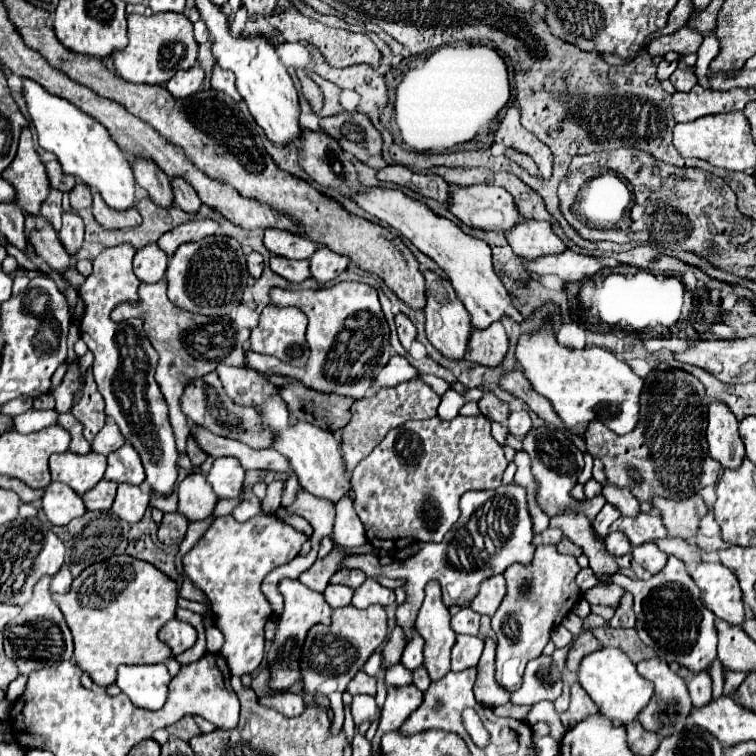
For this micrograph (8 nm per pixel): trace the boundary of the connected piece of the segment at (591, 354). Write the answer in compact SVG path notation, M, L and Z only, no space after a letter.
M546 324L546 328L532 336L520 336L516 358L524 368L524 376L530 380L532 388L552 402L566 428L590 424L592 420L600 420L616 434L628 434L636 428L644 380L610 350L596 346L584 350L564 348L556 342L550 324Z

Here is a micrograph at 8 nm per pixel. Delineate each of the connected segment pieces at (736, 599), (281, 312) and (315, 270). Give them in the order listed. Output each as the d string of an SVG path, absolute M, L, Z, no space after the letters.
M686 564L688 574L704 594L704 606L714 612L714 616L730 622L742 624L744 620L744 604L742 604L742 590L738 580L726 566L718 564Z
M268 304L260 314L260 324L250 334L250 348L248 350L258 352L258 354L276 356L278 360L292 364L292 366L304 366L306 358L310 356L310 348L306 346L306 338L304 338L306 324L308 324L306 316L300 310L278 308L278 306Z
M324 246L318 248L314 252L314 256L310 258L310 274L318 284L326 284L330 280L334 280L340 272L346 270L348 266L348 258L342 254L334 254L332 250L326 250Z

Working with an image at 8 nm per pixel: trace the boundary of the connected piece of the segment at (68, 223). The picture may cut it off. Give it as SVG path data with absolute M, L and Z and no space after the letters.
M68 212L62 216L62 230L58 234L62 246L66 248L66 252L70 254L70 258L76 256L76 252L82 248L84 242L84 226L82 226L82 218L78 218L76 212Z

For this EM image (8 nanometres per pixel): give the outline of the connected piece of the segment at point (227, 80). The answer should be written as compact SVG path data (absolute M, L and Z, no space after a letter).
M214 64L210 84L212 84L212 88L214 88L214 90L226 92L226 94L228 94L228 96L232 96L236 102L240 102L240 94L238 94L238 90L236 90L236 78L234 78L234 74L232 74L232 72L222 70L218 64Z

